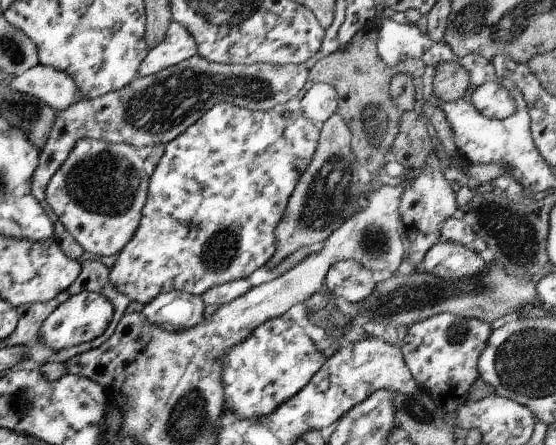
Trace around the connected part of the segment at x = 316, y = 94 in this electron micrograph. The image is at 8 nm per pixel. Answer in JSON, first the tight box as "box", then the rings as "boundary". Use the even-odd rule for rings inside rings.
{"box":[300,83,339,122],"boundary":[[[314,83],[301,96],[300,106],[306,118],[315,122],[326,122],[339,112],[339,94],[328,83]]]}

